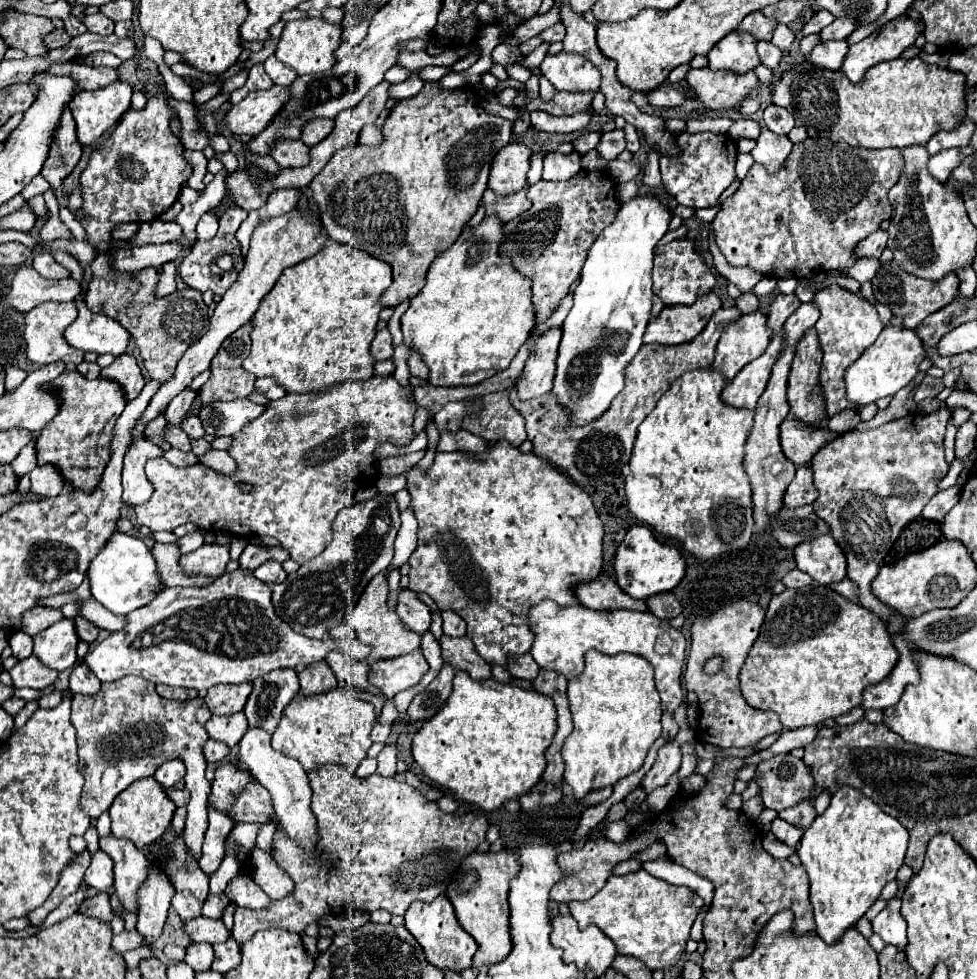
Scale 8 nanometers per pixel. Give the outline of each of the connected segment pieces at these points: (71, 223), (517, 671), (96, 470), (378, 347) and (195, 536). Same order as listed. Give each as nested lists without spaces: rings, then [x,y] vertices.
[[[62,207],[59,211],[60,218],[62,222],[67,226],[67,228],[71,231],[74,239],[78,241],[86,240],[86,232],[79,221],[77,221],[68,207]]]
[[[524,654],[524,656],[516,658],[516,660],[512,660],[512,662],[508,664],[508,670],[510,670],[510,674],[516,676],[516,678],[522,678],[522,680],[530,680],[530,682],[532,682],[532,680],[538,676],[540,666],[534,662],[534,658],[532,658],[530,654]]]
[[[64,372],[56,388],[60,390],[62,410],[36,438],[38,464],[56,464],[62,476],[74,484],[74,488],[90,490],[100,480],[108,460],[110,444],[114,436],[114,424],[126,408],[128,400],[122,386],[108,378],[88,380],[80,372]]]
[[[382,328],[382,330],[376,332],[376,338],[374,338],[370,350],[372,350],[372,356],[376,360],[386,360],[386,358],[390,358],[394,354],[392,352],[392,336],[390,336],[388,328]]]
[[[194,530],[194,532],[188,532],[186,536],[182,536],[176,544],[180,546],[182,554],[188,554],[188,552],[192,552],[204,544],[204,536],[206,536],[204,530]]]

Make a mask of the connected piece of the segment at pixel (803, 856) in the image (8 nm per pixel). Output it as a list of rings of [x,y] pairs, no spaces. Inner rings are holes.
[[[842,786],[832,794],[830,806],[816,816],[798,848],[798,858],[810,876],[816,932],[824,942],[836,942],[878,900],[882,888],[896,878],[898,868],[904,864],[908,840],[908,830],[860,790]]]

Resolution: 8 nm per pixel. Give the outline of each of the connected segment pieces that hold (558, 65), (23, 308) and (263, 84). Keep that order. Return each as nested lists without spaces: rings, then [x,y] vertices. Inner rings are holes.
[[[576,54],[546,56],[540,70],[558,92],[598,92],[600,88],[600,72]]]
[[[22,264],[14,276],[10,294],[2,300],[4,306],[12,306],[18,312],[30,312],[34,306],[56,300],[56,302],[70,302],[81,294],[79,282],[72,278],[64,280],[48,280],[40,276],[30,264]]]
[[[254,64],[248,72],[248,82],[240,88],[240,90],[234,90],[230,94],[230,102],[232,104],[238,104],[242,98],[246,98],[250,92],[254,90],[268,90],[274,82],[270,80],[270,76],[264,72],[264,66],[262,64]]]

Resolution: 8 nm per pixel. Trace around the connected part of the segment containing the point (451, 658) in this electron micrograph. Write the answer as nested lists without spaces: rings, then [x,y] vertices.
[[[442,636],[442,658],[446,664],[450,664],[454,670],[464,670],[472,676],[472,680],[490,680],[492,672],[486,660],[476,652],[470,638],[448,638]]]

